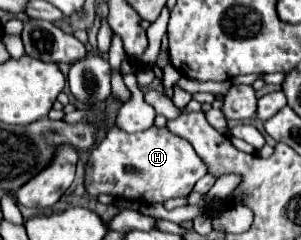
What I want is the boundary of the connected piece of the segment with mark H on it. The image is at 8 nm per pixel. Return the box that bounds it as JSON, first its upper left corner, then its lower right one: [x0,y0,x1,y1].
[86,126,208,204]

